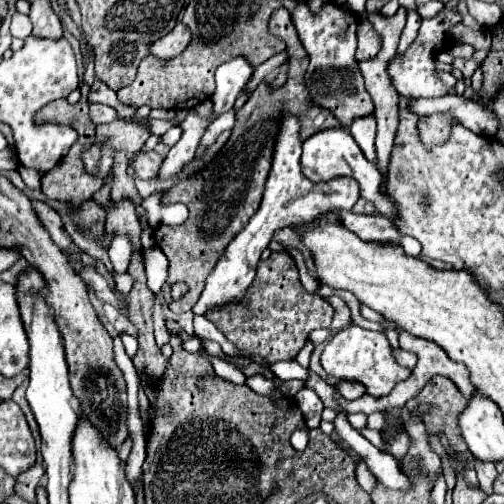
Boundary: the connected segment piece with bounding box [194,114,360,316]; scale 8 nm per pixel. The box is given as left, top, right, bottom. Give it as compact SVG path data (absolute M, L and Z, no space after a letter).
M284 114L280 118L278 134L274 140L272 168L266 180L266 190L264 190L260 208L254 214L254 218L250 218L248 226L230 242L230 246L226 248L226 254L220 258L220 262L208 276L208 282L200 300L194 304L194 314L204 316L212 308L238 304L244 300L246 290L256 276L260 254L264 252L264 248L268 248L272 234L276 230L284 226L300 226L300 224L312 222L314 218L326 212L352 210L352 206L358 202L360 186L352 178L336 178L332 182L322 182L322 184L314 184L314 182L308 182L308 178L304 178L300 170L300 134L298 132L300 132L298 118L292 114Z

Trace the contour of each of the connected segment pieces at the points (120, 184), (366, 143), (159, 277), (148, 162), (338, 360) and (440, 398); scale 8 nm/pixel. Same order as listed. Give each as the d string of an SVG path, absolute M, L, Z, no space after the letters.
M116 152L112 168L112 199L118 201L129 197L135 204L141 204L143 198L135 188L134 178L128 174L129 161L126 152Z
M374 114L354 118L354 122L350 126L350 132L352 132L352 138L356 138L356 144L360 146L360 150L366 154L368 162L376 164L376 148L374 148L376 118L374 118Z
M148 248L144 250L144 268L146 268L146 286L158 294L160 286L166 282L168 276L168 260L158 248Z
M146 152L146 154L138 154L134 160L132 160L132 166L136 170L136 176L138 178L154 178L160 170L160 164L162 164L162 156L156 154L156 152Z
M348 326L340 334L336 334L322 352L322 368L328 376L338 380L356 380L366 388L366 394L381 397L389 394L390 390L410 376L410 370L400 366L394 356L392 348L382 332L370 332L360 326Z
M434 378L420 390L416 398L406 402L406 408L410 412L416 412L416 408L422 404L430 406L430 412L422 418L426 430L432 434L444 432L450 446L456 452L464 452L466 442L458 428L458 416L466 408L468 400L456 390L454 382L448 378Z

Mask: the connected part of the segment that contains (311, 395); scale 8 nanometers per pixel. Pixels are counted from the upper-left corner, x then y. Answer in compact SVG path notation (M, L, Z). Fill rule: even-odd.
M302 388L302 390L296 394L296 402L298 402L300 410L304 410L304 420L306 420L306 424L318 426L322 420L321 415L324 405L322 400L316 396L316 392L310 390L310 388Z

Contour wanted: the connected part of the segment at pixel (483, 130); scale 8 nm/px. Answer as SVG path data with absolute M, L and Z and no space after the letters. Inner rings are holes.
M448 94L448 98L430 98L430 100L412 100L408 108L418 114L434 114L434 112L450 112L458 122L462 122L468 130L476 130L476 134L496 136L500 122L494 110L482 108L474 100L466 100L456 94Z

